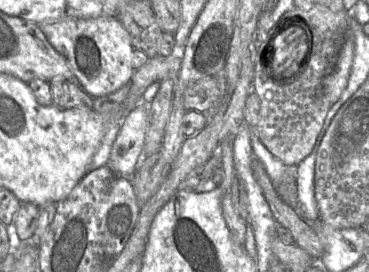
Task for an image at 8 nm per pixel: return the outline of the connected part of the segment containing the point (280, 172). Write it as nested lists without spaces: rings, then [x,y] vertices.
[[[249,127],[249,132],[254,157],[263,164],[280,199],[297,211],[297,166],[286,165],[271,154],[255,133],[255,128]]]

